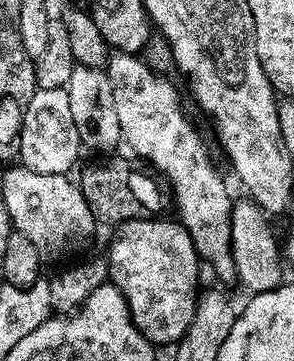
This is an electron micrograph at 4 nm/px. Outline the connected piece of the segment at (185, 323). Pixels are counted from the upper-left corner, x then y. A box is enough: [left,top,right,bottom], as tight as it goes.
[108,217,200,344]

